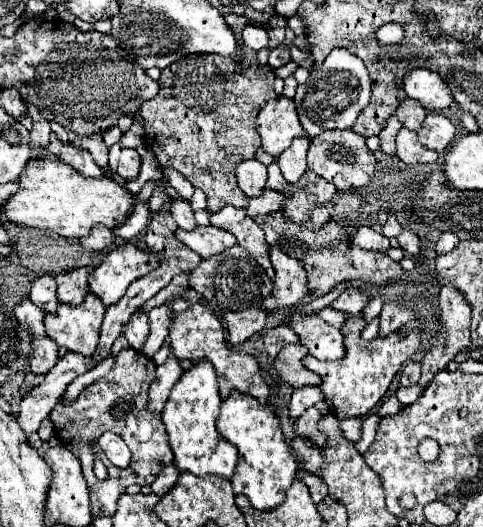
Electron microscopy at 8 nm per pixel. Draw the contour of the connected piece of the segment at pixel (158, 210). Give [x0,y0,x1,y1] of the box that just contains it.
[146,188,202,272]

